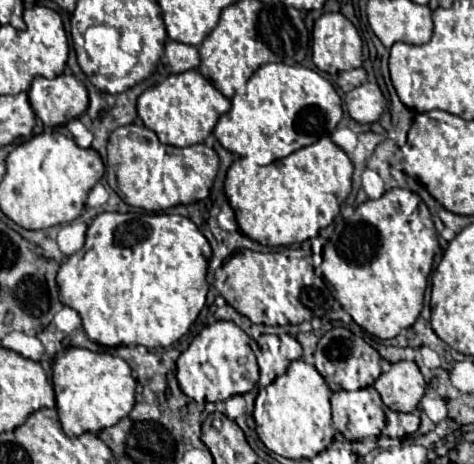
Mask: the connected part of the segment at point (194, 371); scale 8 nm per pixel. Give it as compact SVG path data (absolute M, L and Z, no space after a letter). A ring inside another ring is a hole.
M213 322L205 326L189 344L189 348L177 358L177 382L181 390L197 400L197 402L223 402L235 394L245 394L249 392L259 380L259 367L251 346L249 346L249 336L233 322Z

